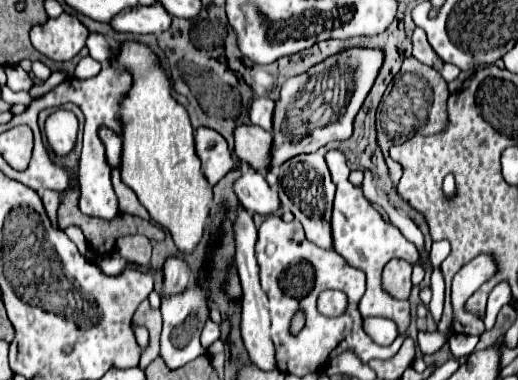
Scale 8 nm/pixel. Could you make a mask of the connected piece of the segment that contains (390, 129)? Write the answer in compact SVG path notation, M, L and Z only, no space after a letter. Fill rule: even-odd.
M407 57L403 61L401 71L393 77L393 83L385 91L383 101L379 105L379 111L377 111L377 141L379 141L379 147L383 149L383 155L385 155L385 161L389 165L389 173L391 173L393 183L397 183L401 179L403 167L397 165L389 157L389 147L393 143L401 143L413 135L435 135L435 133L443 131L449 123L449 119L447 119L447 97L449 97L447 83L433 67L423 65L415 57Z

